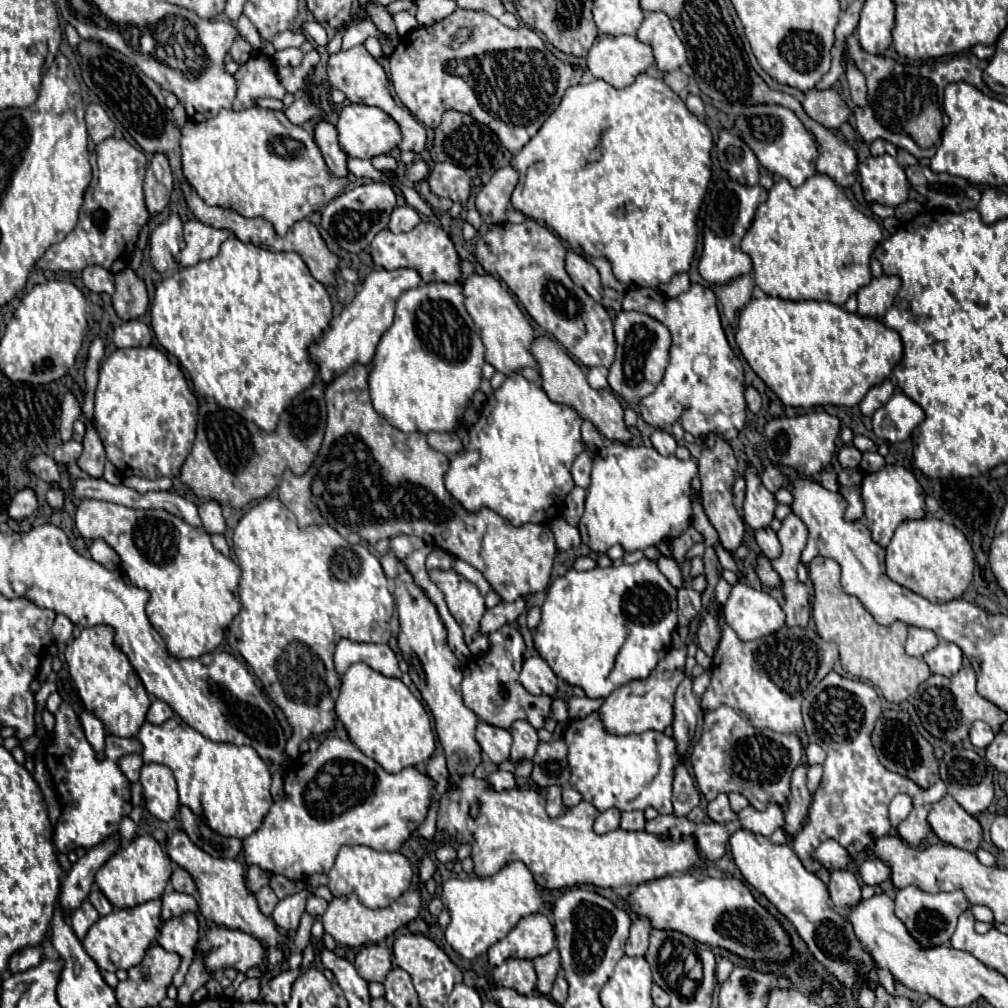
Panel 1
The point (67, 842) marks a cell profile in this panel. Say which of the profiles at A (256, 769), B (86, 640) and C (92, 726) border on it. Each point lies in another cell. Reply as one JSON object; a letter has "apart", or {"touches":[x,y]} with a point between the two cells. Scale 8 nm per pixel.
{"A":{"touches":[140,744]},"B":{"touches":[120,736]},"C":{"touches":[91,744]}}

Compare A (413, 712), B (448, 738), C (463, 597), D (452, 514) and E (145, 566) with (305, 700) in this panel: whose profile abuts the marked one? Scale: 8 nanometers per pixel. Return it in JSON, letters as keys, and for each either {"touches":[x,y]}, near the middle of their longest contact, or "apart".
{"A":{"touches":[336,702]},"B":{"touches":[393,600]},"C":"apart","D":{"touches":[309,524]},"E":{"touches":[237,595]}}

